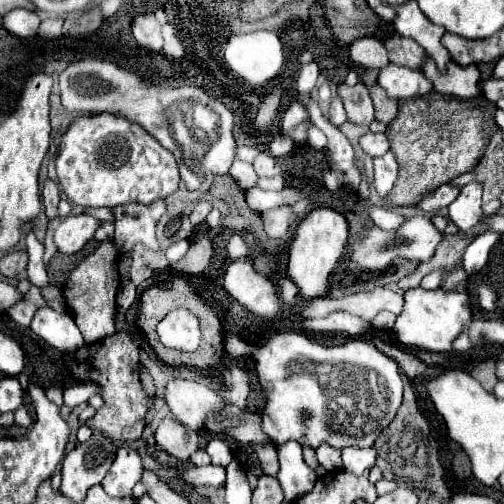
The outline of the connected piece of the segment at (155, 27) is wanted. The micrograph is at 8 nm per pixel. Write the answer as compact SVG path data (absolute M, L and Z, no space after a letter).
M153 13L147 15L137 15L133 25L131 25L131 33L135 37L135 41L149 49L149 51L161 51L163 47L163 39L161 39L161 25L157 23Z

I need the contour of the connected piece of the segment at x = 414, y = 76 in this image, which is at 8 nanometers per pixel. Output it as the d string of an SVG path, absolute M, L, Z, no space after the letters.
M393 63L381 69L379 85L385 89L389 99L397 99L397 101L425 97L433 91L433 85L425 79L423 71L397 67Z

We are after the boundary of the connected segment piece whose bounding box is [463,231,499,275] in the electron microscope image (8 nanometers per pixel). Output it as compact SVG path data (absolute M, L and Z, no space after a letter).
M487 231L483 235L479 235L463 253L463 267L469 275L475 275L481 271L481 267L487 263L489 251L491 247L499 241L499 233L495 231Z

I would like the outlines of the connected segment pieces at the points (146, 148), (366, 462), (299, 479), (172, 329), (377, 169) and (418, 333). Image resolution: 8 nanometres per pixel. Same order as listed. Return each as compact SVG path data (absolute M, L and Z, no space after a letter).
M83 115L75 117L65 131L59 133L59 155L55 161L57 177L69 203L87 207L117 207L127 203L151 205L157 199L167 199L179 189L179 169L173 153L155 141L143 127L115 115Z
M345 447L343 451L343 469L355 475L361 475L363 471L371 469L377 459L377 449L375 447Z
M287 441L287 443L279 445L277 455L279 455L279 465L281 465L277 479L281 483L285 501L293 503L299 497L303 497L305 493L309 493L309 489L313 489L317 475L305 463L301 445L297 441Z
M173 309L159 323L159 341L177 351L195 351L199 345L199 323L187 309Z
M385 153L383 157L375 159L375 167L373 167L373 187L377 191L377 195L383 199L387 197L387 193L393 189L393 183L397 179L397 161L393 157L393 153Z
M421 287L405 293L403 313L397 317L393 331L405 347L417 347L433 353L447 353L452 350L453 341L463 333L465 325L473 319L469 299L465 293L445 293L441 289L425 291Z

